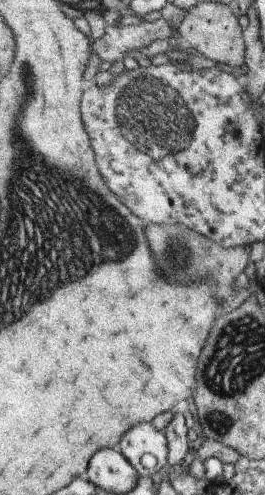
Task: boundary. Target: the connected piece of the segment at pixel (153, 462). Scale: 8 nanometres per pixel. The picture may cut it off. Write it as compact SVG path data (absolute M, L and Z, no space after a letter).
M152 423L138 424L129 429L125 433L124 439L120 442L118 449L124 453L125 458L140 472L141 477L149 478L152 478L158 472L161 473L170 455L165 432L157 430Z

